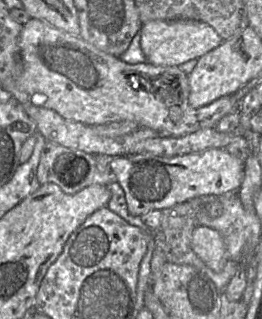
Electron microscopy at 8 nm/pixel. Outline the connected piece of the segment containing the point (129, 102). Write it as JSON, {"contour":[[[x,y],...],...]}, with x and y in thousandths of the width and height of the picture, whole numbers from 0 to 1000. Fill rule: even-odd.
{"contour":[[[115,56],[84,78],[69,141],[88,188],[88,226],[65,251],[65,276],[99,288],[134,332],[195,342],[240,370],[324,389],[332,395],[389,392],[447,379],[508,379],[531,398],[569,401],[611,426],[691,429],[771,404],[817,401],[832,379],[882,354],[912,348],[912,326],[889,295],[847,301],[794,329],[737,339],[721,326],[725,266],[718,235],[679,207],[603,207],[557,197],[492,201],[458,182],[401,166],[324,132],[305,113],[279,113],[218,91],[183,72]],[[676,257],[683,282],[683,332],[698,348],[695,370],[660,382],[645,367],[645,339],[599,279],[622,263]]]}

